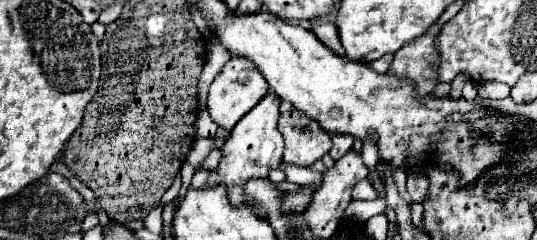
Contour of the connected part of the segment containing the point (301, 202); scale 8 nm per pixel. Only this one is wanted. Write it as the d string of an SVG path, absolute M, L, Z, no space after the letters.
M301 187L299 193L287 193L283 197L283 209L293 209L293 211L303 211L309 205L309 199L313 195L311 187Z

